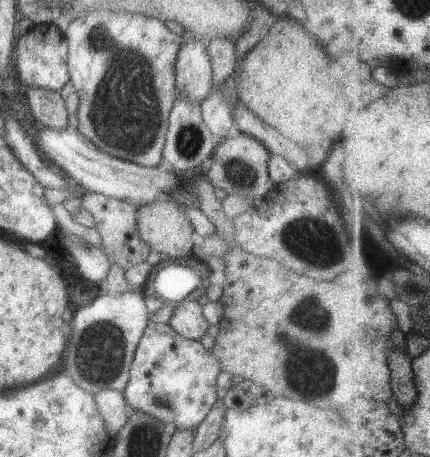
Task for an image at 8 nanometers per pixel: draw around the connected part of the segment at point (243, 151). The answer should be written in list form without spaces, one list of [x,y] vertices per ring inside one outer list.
[[[234,131],[225,139],[217,141],[211,156],[211,166],[207,170],[207,179],[214,188],[223,190],[226,196],[236,195],[251,203],[267,195],[274,188],[267,171],[270,155],[255,138]]]

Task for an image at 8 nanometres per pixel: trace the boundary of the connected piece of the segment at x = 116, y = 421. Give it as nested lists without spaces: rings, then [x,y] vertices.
[[[100,389],[92,394],[92,398],[96,406],[96,414],[102,421],[105,433],[115,439],[129,416],[129,410],[122,395],[112,389]]]

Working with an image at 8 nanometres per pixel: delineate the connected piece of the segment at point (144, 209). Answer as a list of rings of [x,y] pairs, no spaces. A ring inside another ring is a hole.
[[[172,199],[136,207],[138,238],[163,258],[179,259],[192,254],[191,226],[180,205]]]

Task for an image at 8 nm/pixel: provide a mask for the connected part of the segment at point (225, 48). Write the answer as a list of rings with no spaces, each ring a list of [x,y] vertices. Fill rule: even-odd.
[[[214,39],[206,43],[211,66],[211,85],[219,87],[236,68],[234,42],[230,39]]]

